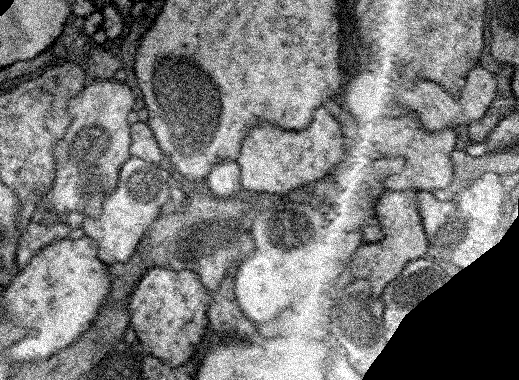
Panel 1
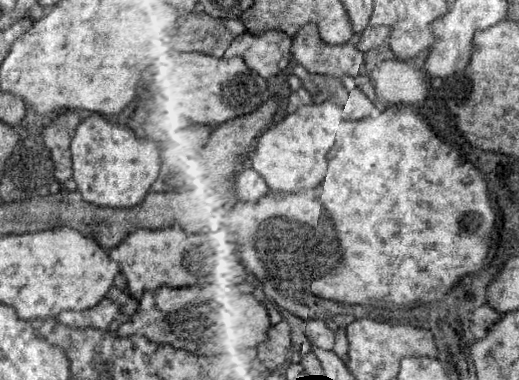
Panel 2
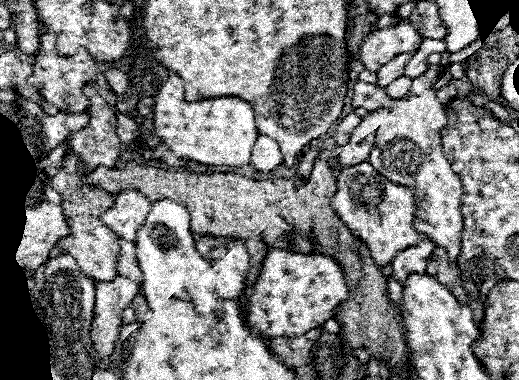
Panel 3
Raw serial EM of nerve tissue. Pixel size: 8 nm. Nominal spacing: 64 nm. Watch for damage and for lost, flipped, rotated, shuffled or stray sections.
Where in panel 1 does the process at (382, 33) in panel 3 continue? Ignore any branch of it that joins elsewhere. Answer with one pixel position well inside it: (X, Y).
(112, 23)

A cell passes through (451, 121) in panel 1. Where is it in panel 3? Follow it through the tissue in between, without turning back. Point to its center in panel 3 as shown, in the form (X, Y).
(77, 21)

